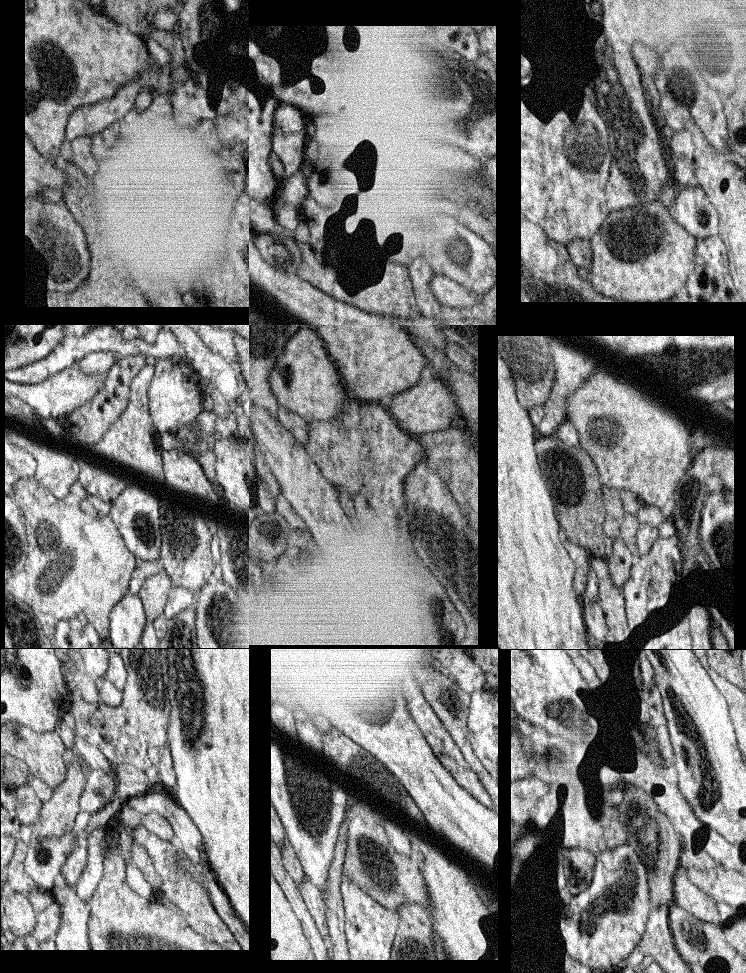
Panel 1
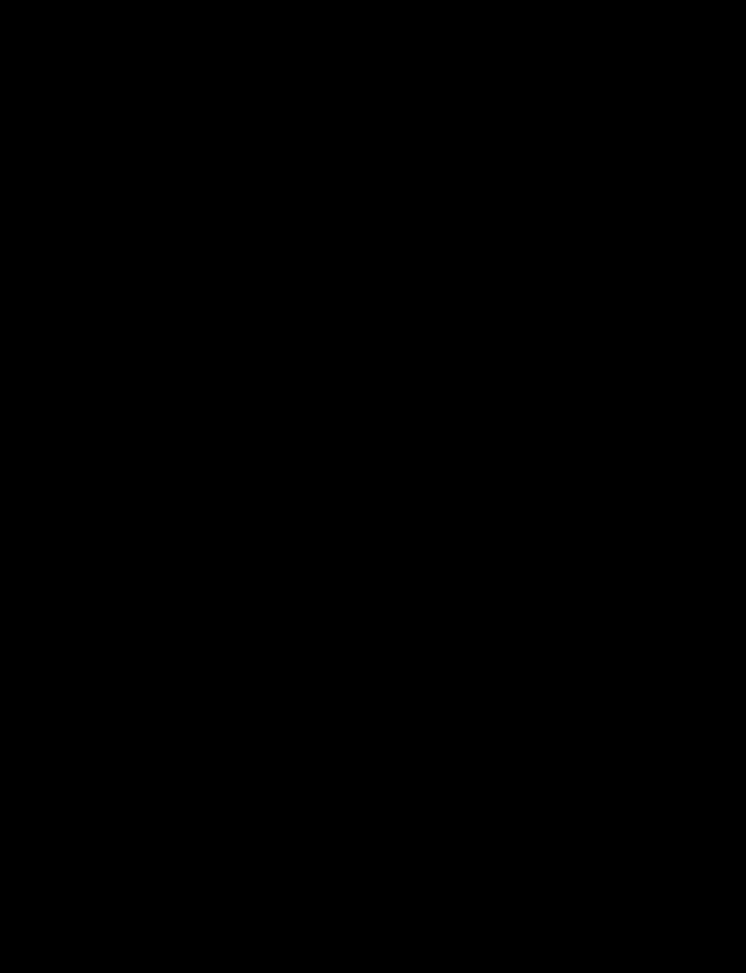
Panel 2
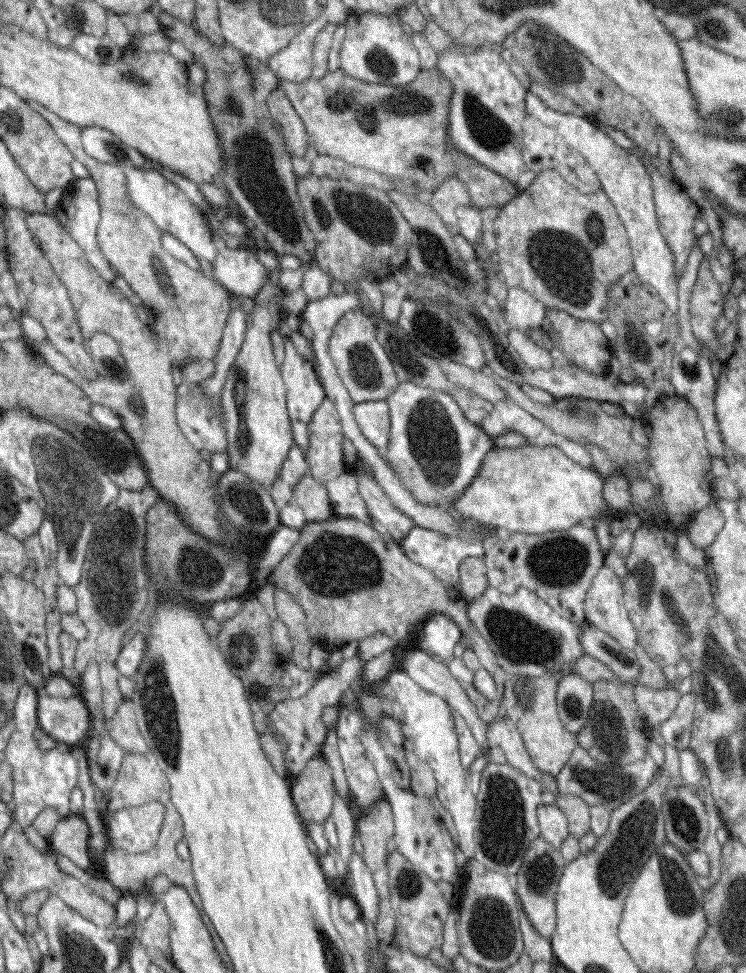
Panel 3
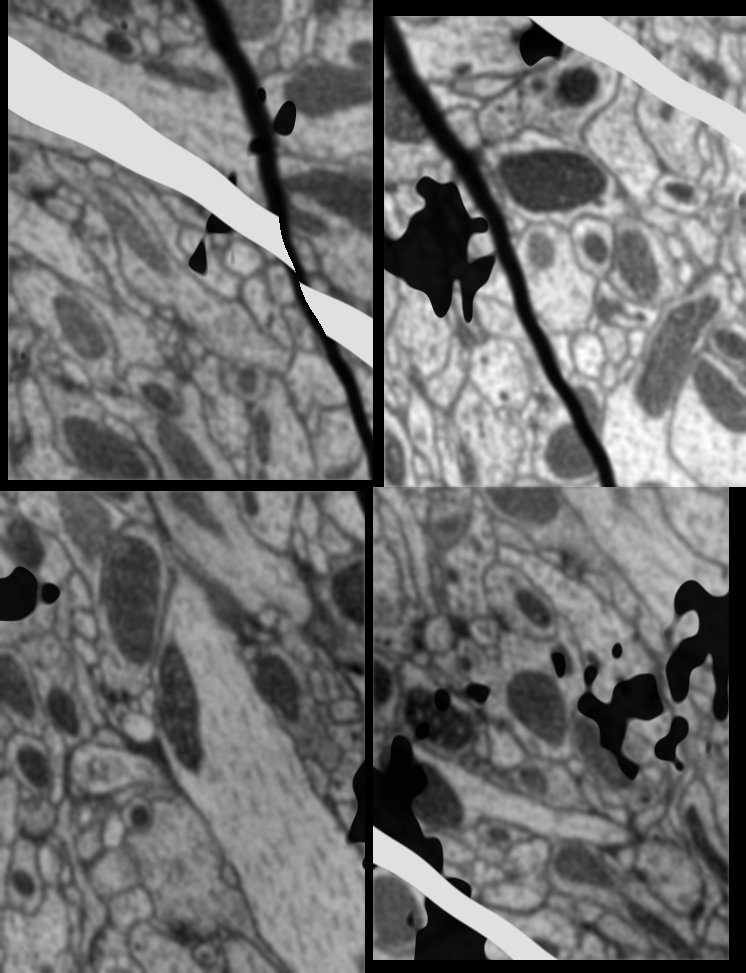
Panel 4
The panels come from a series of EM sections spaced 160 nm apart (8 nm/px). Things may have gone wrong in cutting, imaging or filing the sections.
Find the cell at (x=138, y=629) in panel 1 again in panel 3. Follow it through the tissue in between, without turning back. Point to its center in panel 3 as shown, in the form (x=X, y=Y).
(x=553, y=828)

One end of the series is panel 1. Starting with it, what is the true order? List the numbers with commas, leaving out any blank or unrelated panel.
1, 4, 3

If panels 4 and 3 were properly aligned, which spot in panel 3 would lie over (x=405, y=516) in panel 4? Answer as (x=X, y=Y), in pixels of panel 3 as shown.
(x=443, y=71)

